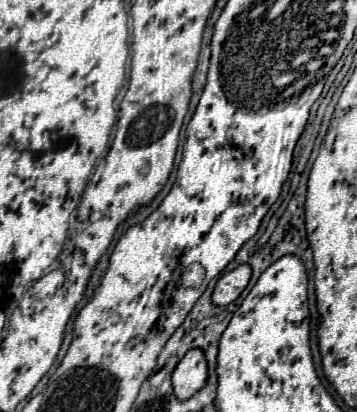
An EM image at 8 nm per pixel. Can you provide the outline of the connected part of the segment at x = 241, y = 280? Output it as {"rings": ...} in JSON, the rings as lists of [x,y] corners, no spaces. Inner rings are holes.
{"rings":[[[241,264],[237,266],[235,270],[223,274],[213,290],[213,296],[211,296],[211,302],[215,306],[227,306],[231,304],[233,300],[239,298],[239,294],[247,288],[249,284],[249,278],[251,278],[251,268],[247,264]]]}

